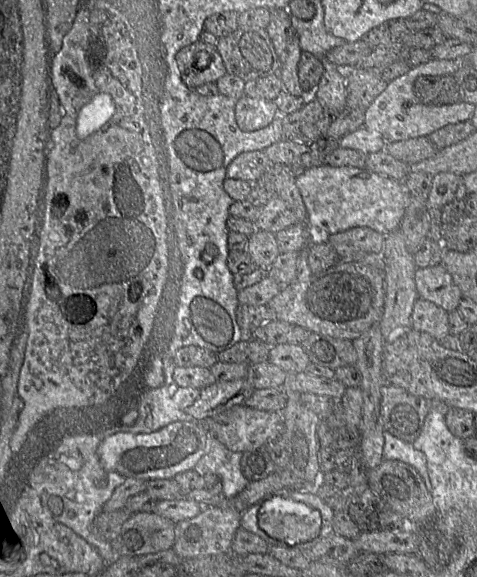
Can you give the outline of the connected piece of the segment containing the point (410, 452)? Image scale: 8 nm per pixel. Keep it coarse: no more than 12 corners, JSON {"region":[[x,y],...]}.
{"region":[[386,430],[383,459],[400,460],[414,467],[427,491],[432,486],[425,454]]}

